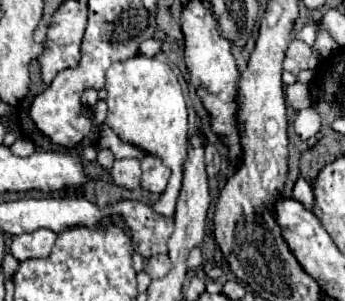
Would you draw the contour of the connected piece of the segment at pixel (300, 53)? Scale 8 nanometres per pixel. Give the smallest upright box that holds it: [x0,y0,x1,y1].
[285,41,317,75]

